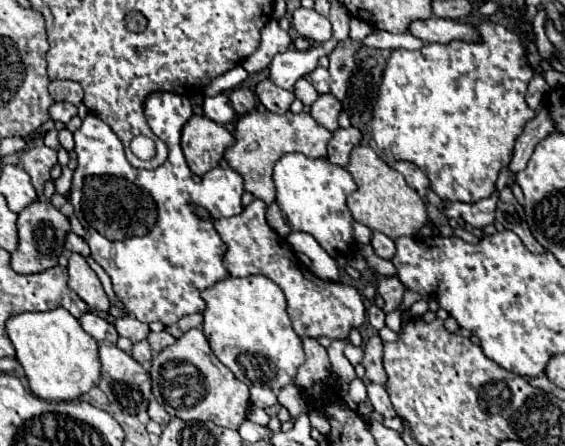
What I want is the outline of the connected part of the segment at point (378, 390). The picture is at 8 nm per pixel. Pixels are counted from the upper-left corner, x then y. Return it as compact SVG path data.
M368 384L368 400L374 406L374 410L380 412L384 418L396 416L394 408L392 408L392 402L388 398L388 392L382 384Z

